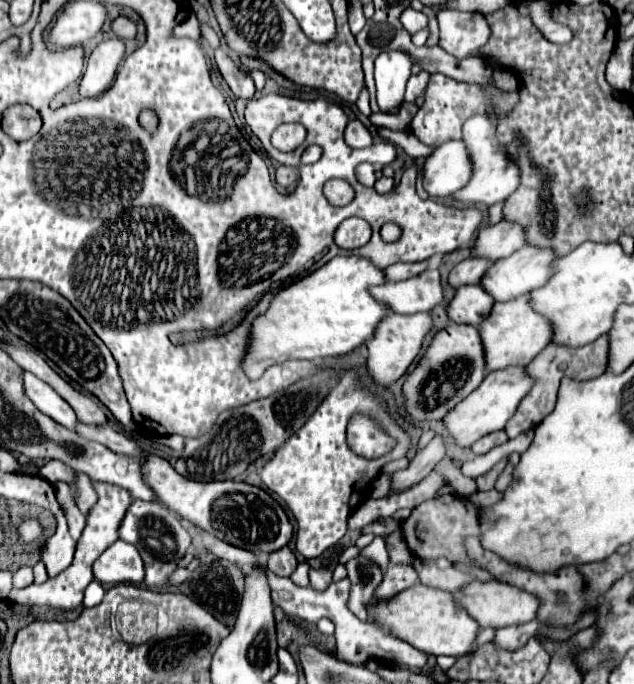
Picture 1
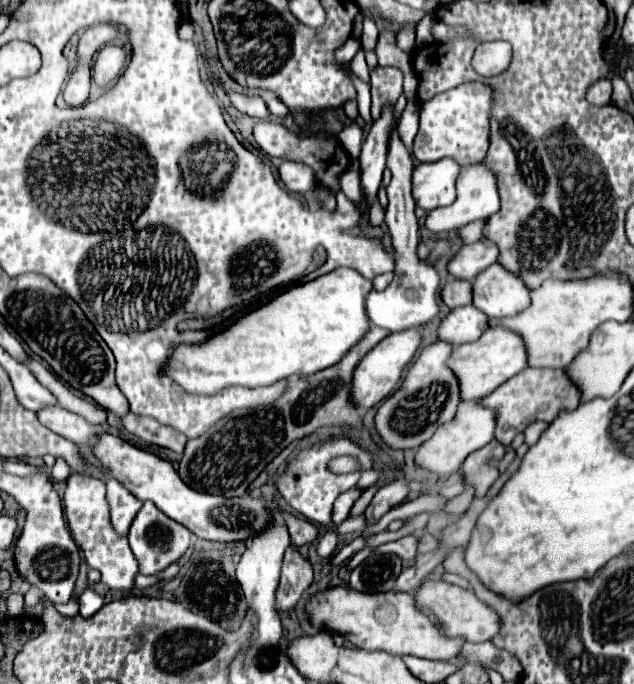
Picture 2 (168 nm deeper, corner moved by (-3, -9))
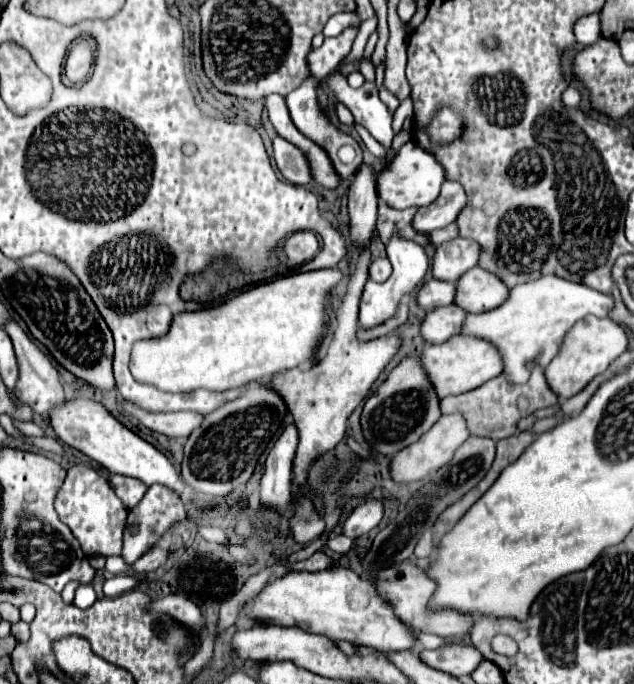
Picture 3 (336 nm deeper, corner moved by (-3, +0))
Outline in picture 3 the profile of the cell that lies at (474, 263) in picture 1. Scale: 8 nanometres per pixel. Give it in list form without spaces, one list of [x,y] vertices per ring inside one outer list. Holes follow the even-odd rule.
[[[430,279],[418,293],[418,305],[426,311],[432,311],[440,305],[452,305],[456,297],[456,283]]]

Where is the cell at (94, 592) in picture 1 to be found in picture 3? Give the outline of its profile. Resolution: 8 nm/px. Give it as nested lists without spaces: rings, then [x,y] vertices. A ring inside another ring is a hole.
[[[80,585],[76,589],[76,599],[74,599],[74,605],[80,607],[80,609],[88,609],[92,607],[96,601],[96,593],[92,589],[92,585]]]

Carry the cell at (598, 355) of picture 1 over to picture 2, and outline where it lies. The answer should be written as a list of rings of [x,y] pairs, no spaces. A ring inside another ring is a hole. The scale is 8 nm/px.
[[[526,368],[524,372],[520,372],[520,374],[512,376],[510,380],[506,380],[492,394],[482,398],[480,404],[488,406],[496,412],[494,438],[500,444],[510,446],[514,436],[518,432],[522,432],[528,424],[532,424],[536,420],[552,422],[558,416],[558,412],[574,410],[580,404],[580,392],[568,380],[564,368],[558,368],[558,370],[552,370],[552,368]]]

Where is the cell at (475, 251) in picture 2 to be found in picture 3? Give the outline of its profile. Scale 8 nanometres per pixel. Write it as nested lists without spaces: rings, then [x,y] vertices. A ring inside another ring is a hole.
[[[456,237],[436,249],[432,273],[436,279],[458,281],[468,269],[472,269],[478,263],[478,257],[480,257],[478,243],[464,237]]]

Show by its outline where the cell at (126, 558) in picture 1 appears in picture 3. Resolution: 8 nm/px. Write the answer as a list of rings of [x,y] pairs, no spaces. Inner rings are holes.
[[[74,465],[68,469],[66,481],[56,495],[56,511],[58,511],[58,517],[72,529],[74,537],[80,541],[82,551],[88,557],[122,555],[122,535],[126,527],[128,509],[114,495],[110,483],[102,475],[98,475],[92,467]]]

